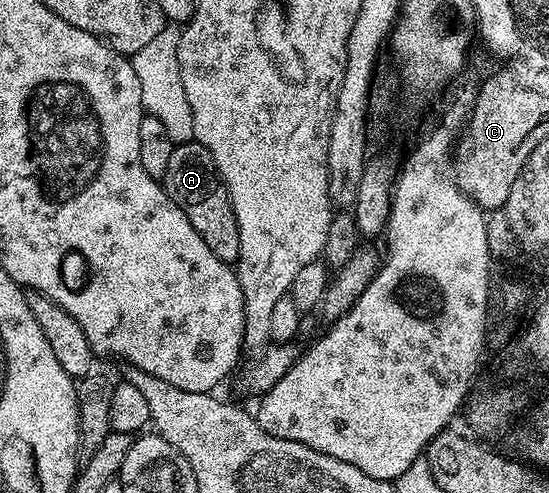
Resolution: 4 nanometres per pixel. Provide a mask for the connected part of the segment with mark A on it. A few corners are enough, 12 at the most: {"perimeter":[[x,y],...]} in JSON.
{"perimeter":[[178,143],[161,182],[228,264],[241,232],[209,148]]}

